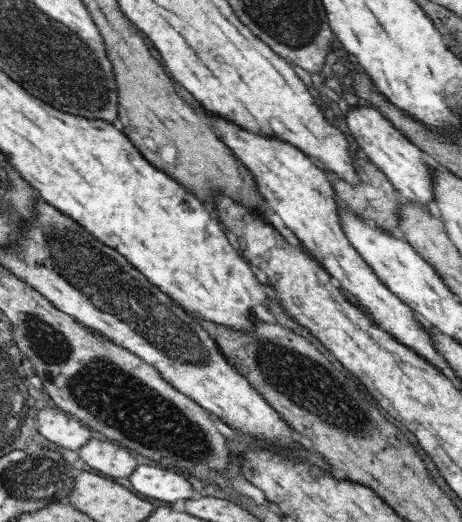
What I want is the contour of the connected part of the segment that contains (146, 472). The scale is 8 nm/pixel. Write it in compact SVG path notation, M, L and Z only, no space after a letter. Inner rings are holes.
M138 466L128 476L130 486L144 496L162 500L162 502L182 502L192 496L192 486L185 478L172 474L168 470L160 470L154 466Z

